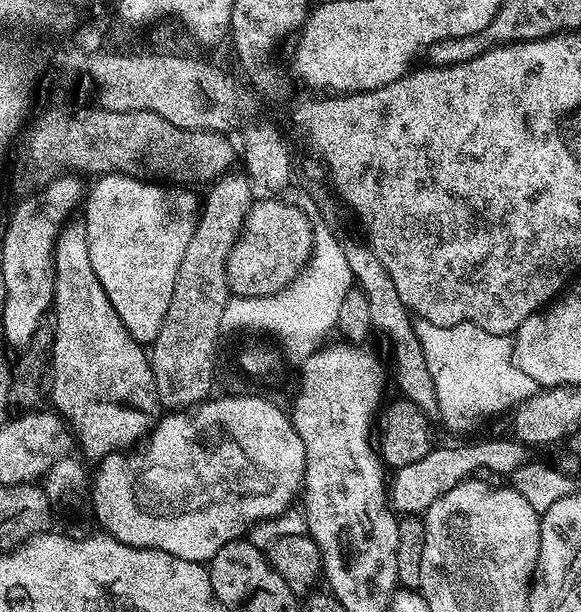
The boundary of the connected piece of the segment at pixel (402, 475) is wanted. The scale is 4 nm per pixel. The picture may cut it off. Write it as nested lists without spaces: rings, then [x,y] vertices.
[[[516,437],[485,438],[482,442],[465,442],[462,446],[438,445],[423,460],[415,460],[415,464],[396,467],[391,478],[391,505],[398,515],[421,516],[426,510],[443,496],[443,492],[451,492],[457,482],[472,479],[479,468],[490,469],[495,475],[516,475],[522,469],[521,457],[527,452],[526,447]]]

